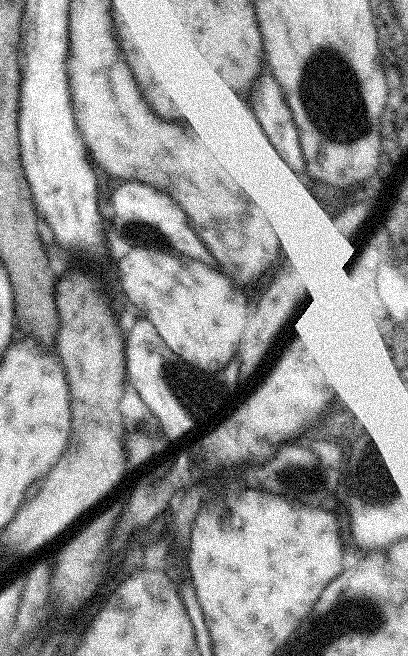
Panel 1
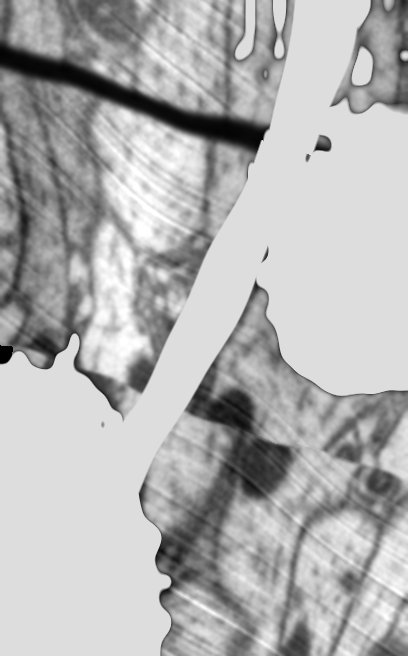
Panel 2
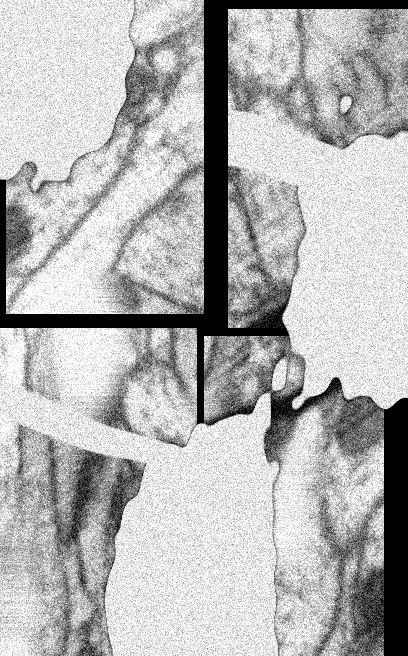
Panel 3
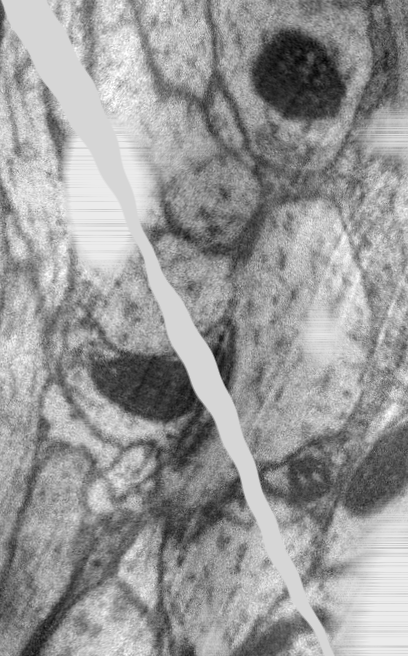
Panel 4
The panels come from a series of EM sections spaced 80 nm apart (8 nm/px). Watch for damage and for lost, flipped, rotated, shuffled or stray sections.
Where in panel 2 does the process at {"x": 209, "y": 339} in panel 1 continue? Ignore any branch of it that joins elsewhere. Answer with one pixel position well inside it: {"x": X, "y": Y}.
{"x": 151, "y": 172}

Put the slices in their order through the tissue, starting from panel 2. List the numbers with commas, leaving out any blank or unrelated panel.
2, 3, 4, 1

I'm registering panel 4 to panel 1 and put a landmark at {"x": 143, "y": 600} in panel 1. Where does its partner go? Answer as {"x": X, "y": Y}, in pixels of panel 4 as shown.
{"x": 98, "y": 610}

